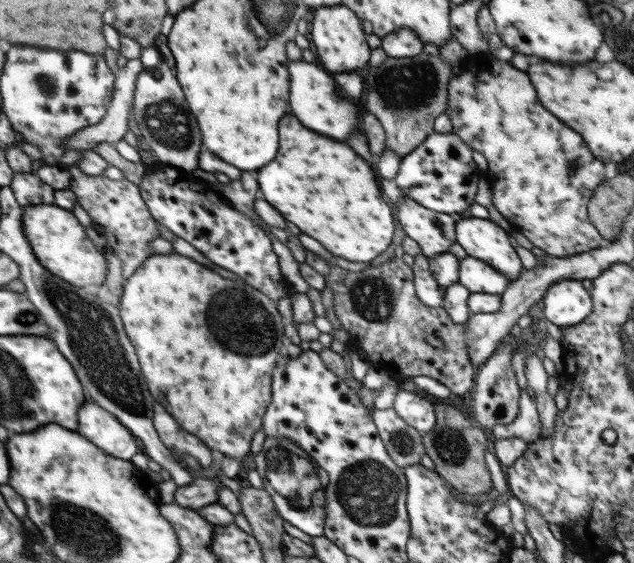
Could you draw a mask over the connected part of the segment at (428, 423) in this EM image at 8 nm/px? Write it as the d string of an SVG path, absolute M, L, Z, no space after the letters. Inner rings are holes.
M399 389L394 399L393 410L410 426L422 434L430 432L436 424L437 416L430 400L416 396L411 391Z

